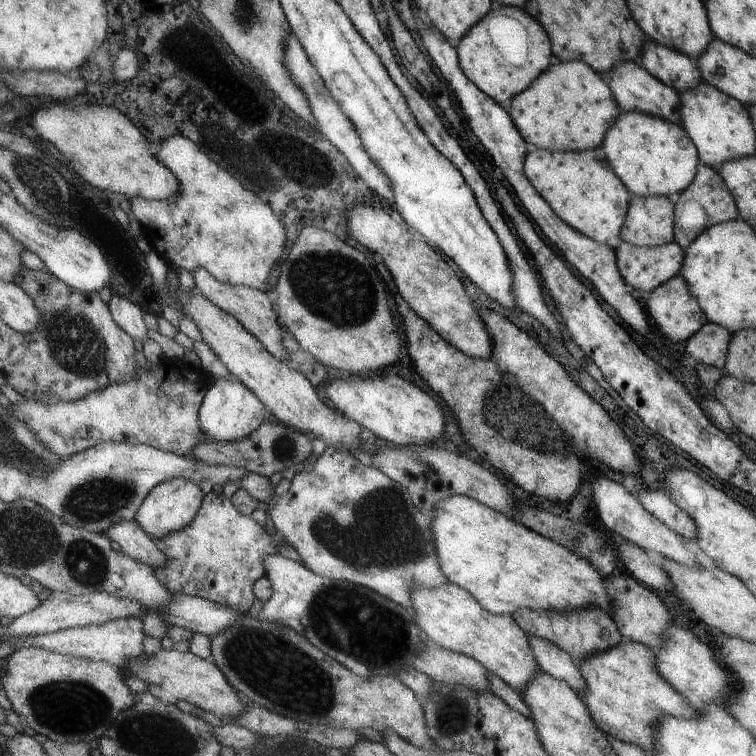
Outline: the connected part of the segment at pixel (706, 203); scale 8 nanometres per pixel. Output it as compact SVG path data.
M699 164L693 183L686 190L682 190L674 201L676 205L675 242L681 248L686 248L700 232L706 231L706 228L740 218L737 202L730 189L726 188L725 180L716 169L706 166L706 164Z

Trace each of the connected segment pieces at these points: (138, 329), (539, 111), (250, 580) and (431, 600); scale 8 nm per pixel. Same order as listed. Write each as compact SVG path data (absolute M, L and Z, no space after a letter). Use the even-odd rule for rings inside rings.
M111 296L108 304L112 319L128 336L140 340L142 344L152 340L148 336L149 329L146 327L144 314L136 304L120 296Z
M558 62L530 92L522 92L522 96L514 100L510 116L518 120L518 128L522 128L522 136L526 136L530 144L564 152L596 148L620 116L620 108L608 84L588 64Z
M212 491L205 495L193 523L156 541L169 563L156 568L154 573L169 592L201 597L237 612L248 611L256 598L253 586L266 572L266 556L280 554L281 541L290 546L290 542L276 532L269 534L251 516L241 514L230 499Z
M448 582L438 588L414 588L410 597L418 625L433 645L480 662L491 674L504 680L517 692L524 692L534 676L542 672L538 658L530 648L528 634L514 621L513 616L490 613L468 589Z

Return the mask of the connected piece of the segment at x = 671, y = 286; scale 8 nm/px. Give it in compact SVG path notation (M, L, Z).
M674 276L673 279L666 283L660 284L658 288L650 292L650 298L646 302L648 314L654 320L654 324L658 326L662 336L673 343L679 343L689 340L696 335L707 323L705 312L702 312L701 306L692 294L690 294L688 284L682 280L682 276Z

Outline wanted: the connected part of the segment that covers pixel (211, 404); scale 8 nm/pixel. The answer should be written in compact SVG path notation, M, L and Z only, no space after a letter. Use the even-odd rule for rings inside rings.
M233 377L218 378L207 388L198 416L198 426L207 442L240 442L262 425L264 407L258 396L242 382Z

